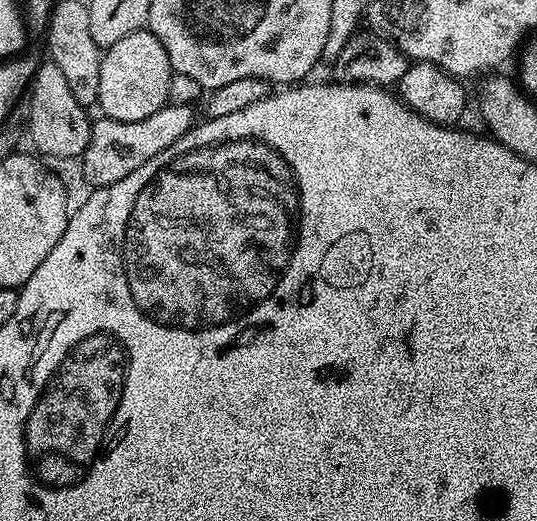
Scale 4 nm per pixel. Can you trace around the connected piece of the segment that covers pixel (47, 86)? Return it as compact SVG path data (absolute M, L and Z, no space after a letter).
M51 62L42 63L31 81L31 95L28 100L29 136L38 148L36 151L42 157L58 156L61 160L69 160L72 156L73 159L81 157L87 150L93 125L91 116L85 113L88 112L86 105L76 101L75 94L71 94L67 87L67 78L63 78L63 70L59 70L59 66Z

